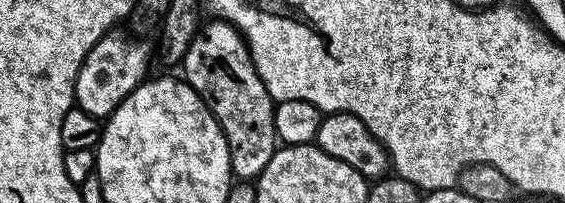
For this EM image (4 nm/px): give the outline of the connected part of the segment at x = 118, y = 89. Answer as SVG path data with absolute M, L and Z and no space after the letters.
M110 31L87 55L83 67L77 76L73 88L73 99L76 108L87 111L87 115L95 115L108 119L121 106L123 99L136 91L138 85L146 80L149 69L149 49L144 40L132 35L120 37L117 31Z

